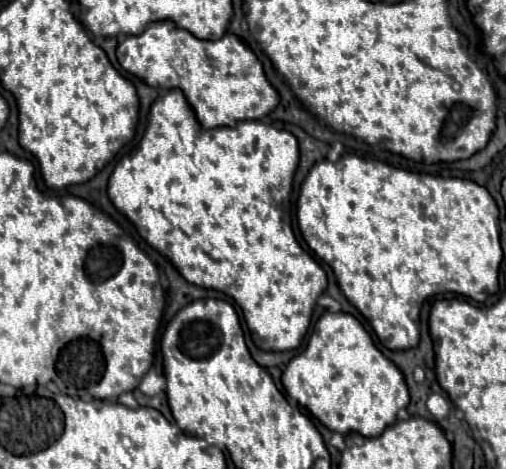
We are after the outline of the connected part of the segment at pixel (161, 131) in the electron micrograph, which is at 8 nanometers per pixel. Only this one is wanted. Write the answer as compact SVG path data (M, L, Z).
M179 88L169 90L165 96L157 98L151 106L149 112L149 124L147 130L143 134L143 140L139 142L139 148L135 154L125 156L117 168L113 170L111 178L109 178L109 198L111 202L117 206L117 210L121 214L125 214L139 230L139 234L163 256L167 256L177 270L181 272L181 276L197 286L203 288L215 288L225 292L227 296L231 296L243 310L245 322L253 334L253 342L261 348L261 350L293 350L301 344L309 322L311 322L311 314L315 308L317 298L323 294L323 290L327 288L327 274L325 270L317 264L317 260L307 254L301 244L295 238L293 226L291 226L291 214L289 214L289 196L291 196L291 186L293 186L293 176L299 164L299 144L297 138L287 132L287 130L277 130L269 124L263 122L255 122L255 120L247 120L247 122L239 122L235 128L211 128L211 130L203 130L197 122L197 116L193 112L193 108L187 104L187 98L183 96L183 92Z

